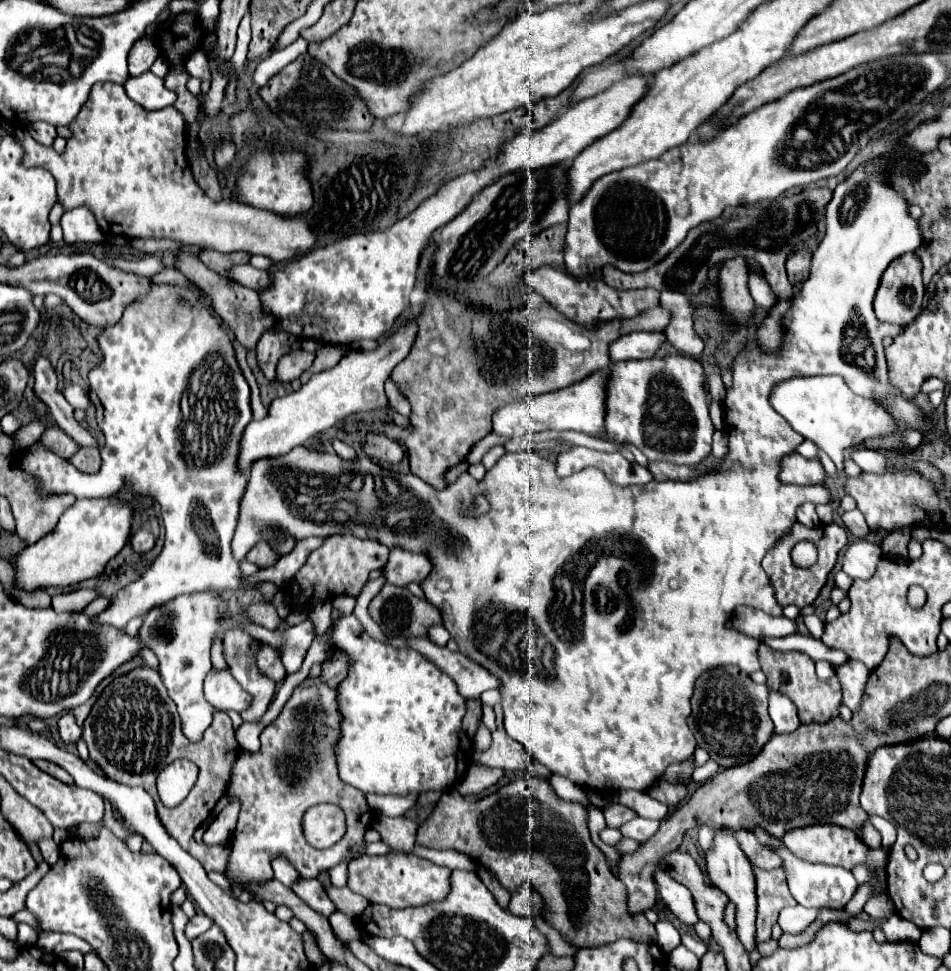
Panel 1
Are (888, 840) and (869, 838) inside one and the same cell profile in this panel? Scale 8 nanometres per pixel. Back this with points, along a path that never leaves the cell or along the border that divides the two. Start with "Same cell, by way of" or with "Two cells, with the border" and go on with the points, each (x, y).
Two cells, with the border (868, 821), (870, 821), (873, 824), (873, 827), (876, 828), (876, 830), (881, 834), (882, 847)

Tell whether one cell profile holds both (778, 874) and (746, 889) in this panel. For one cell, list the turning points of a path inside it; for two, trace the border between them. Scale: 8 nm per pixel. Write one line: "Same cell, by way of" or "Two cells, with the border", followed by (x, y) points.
Two cells, with the border (753, 867), (757, 884), (757, 918), (755, 921), (755, 925), (757, 928), (757, 943)

